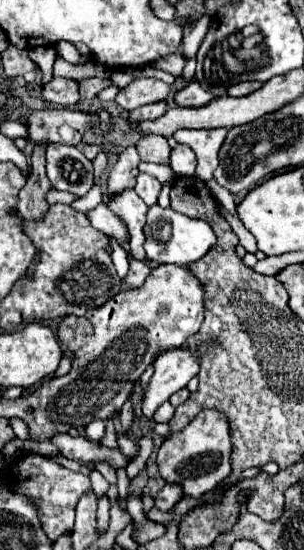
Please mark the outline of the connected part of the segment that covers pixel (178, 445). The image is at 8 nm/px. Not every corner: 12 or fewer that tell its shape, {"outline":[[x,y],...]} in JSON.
{"outline":[[201,411],[163,441],[165,483],[203,497],[231,477],[231,435]]}

